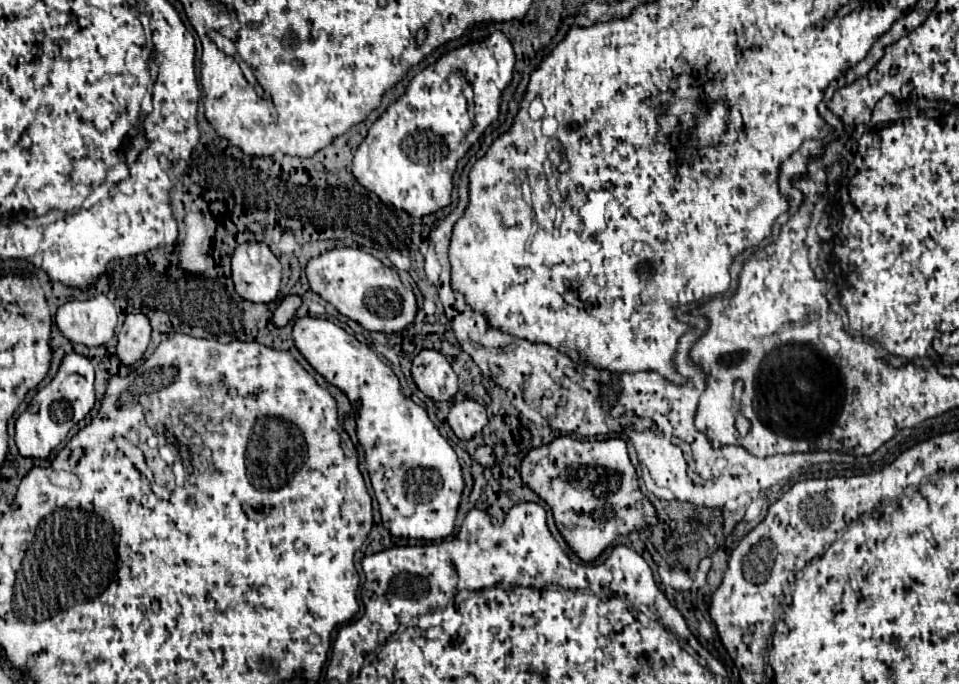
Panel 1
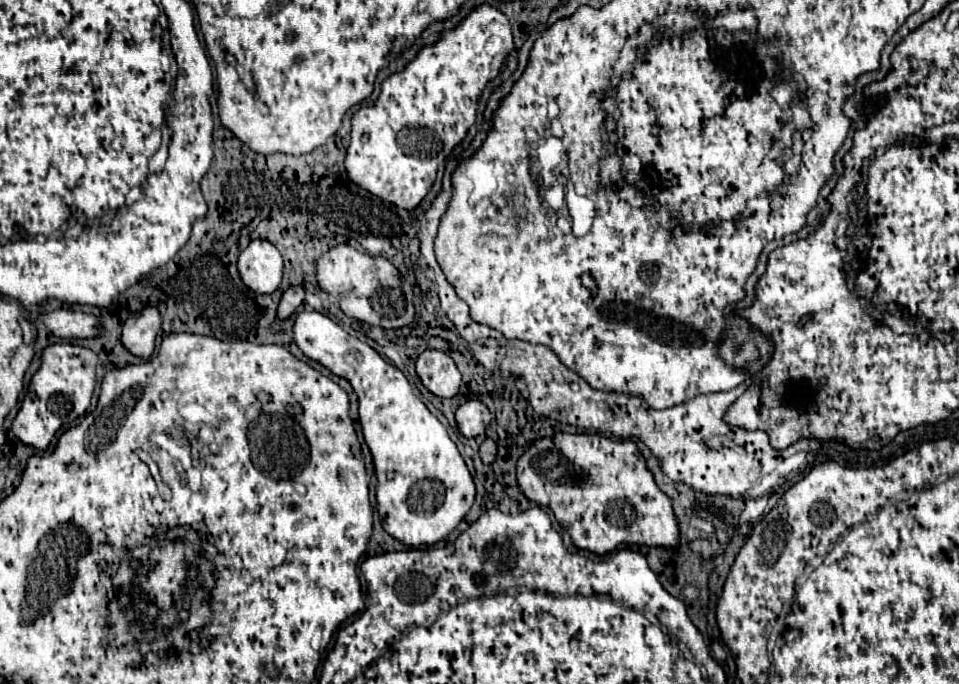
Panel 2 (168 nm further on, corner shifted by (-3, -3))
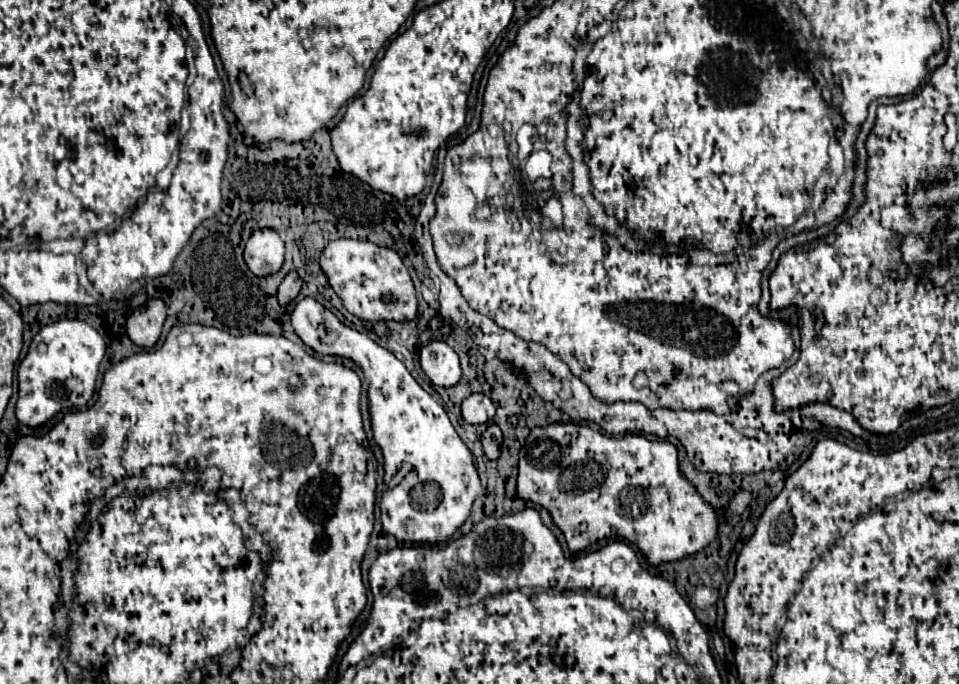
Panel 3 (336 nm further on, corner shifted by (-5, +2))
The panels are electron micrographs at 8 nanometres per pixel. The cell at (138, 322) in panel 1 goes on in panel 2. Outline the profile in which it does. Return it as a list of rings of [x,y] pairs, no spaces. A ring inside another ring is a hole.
[[[146,307],[130,315],[122,329],[122,345],[136,357],[148,359],[154,351],[154,341],[160,331],[160,313],[154,307]]]

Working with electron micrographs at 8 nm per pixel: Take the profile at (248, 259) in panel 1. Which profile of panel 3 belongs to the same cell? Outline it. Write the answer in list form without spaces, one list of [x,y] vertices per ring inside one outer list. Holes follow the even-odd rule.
[[[256,230],[246,242],[244,260],[256,276],[276,274],[284,262],[284,242],[274,230]]]

